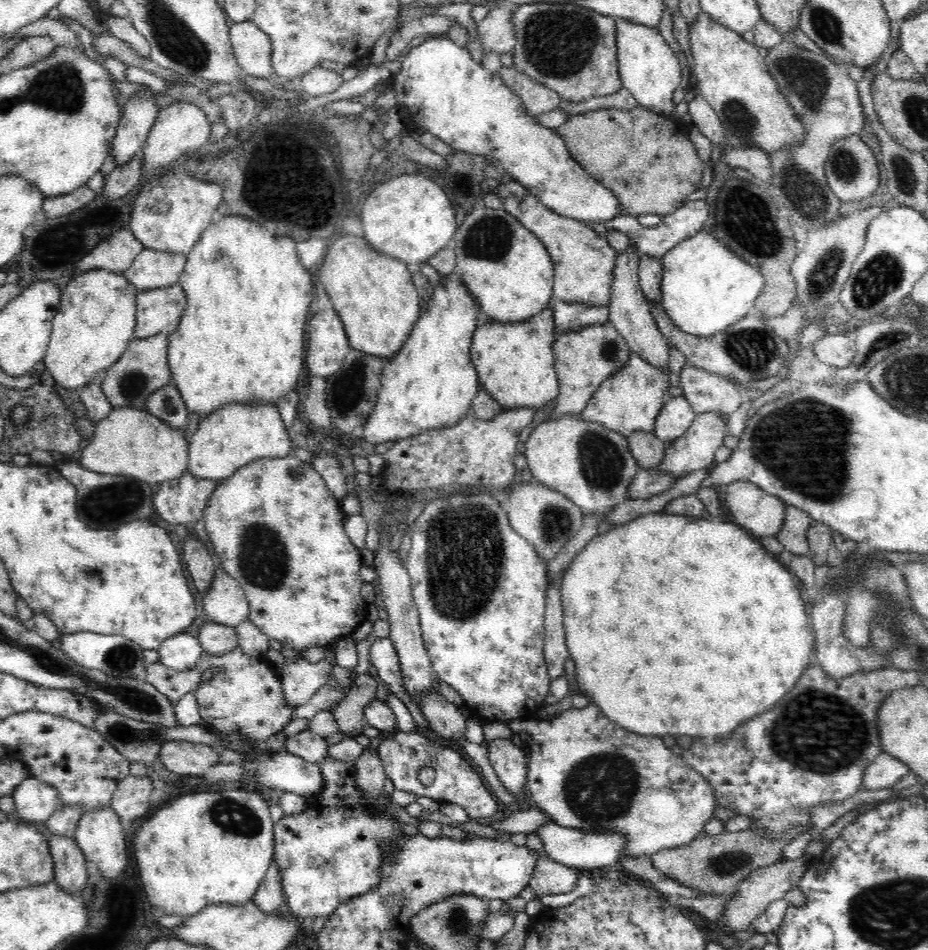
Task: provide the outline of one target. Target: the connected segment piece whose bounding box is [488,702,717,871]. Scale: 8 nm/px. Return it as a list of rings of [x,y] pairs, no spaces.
[[[594,703],[584,708],[570,707],[553,717],[538,721],[534,717],[509,723],[515,734],[527,732],[532,737],[529,765],[526,756],[510,740],[492,740],[488,744],[488,759],[499,781],[515,798],[529,797],[531,806],[551,816],[551,820],[566,828],[584,832],[619,832],[625,836],[625,845],[619,852],[618,870],[625,871],[622,862],[628,856],[652,856],[666,848],[690,844],[713,818],[717,796],[712,785],[685,763],[685,756],[670,751],[662,737],[643,736],[618,727]]]

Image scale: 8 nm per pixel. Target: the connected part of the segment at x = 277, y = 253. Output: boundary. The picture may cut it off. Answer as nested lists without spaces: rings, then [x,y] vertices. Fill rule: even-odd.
[[[222,216],[217,221],[214,220],[200,237],[200,241],[187,257],[186,266],[180,276],[179,283],[183,286],[187,304],[186,310],[174,332],[169,334],[168,364],[171,370],[172,383],[182,395],[187,411],[190,414],[198,414],[199,418],[206,418],[214,414],[218,408],[226,404],[278,404],[282,398],[292,399],[292,390],[298,384],[300,370],[304,368],[304,328],[306,328],[306,316],[309,314],[310,304],[313,303],[314,277],[310,270],[304,268],[296,251],[297,242],[290,236],[276,236],[274,230],[254,224],[248,218],[242,216]]]

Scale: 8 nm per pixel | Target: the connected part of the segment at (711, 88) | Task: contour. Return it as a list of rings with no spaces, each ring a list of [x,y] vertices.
[[[701,10],[698,20],[688,29],[698,90],[722,121],[726,131],[724,141],[730,149],[752,147],[772,155],[806,141],[803,121],[782,95],[754,43],[747,42],[742,35],[712,20]]]

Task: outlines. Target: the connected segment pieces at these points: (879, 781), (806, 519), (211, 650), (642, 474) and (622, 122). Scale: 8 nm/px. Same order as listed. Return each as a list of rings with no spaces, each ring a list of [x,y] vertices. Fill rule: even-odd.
[[[880,752],[874,762],[868,764],[862,776],[863,786],[868,790],[890,788],[909,772],[908,766],[886,752]]]
[[[785,504],[785,519],[775,537],[786,551],[797,555],[810,554],[807,530],[813,521],[808,512]]]
[[[205,624],[200,628],[199,643],[206,654],[223,656],[238,647],[236,628],[222,624]]]
[[[639,467],[632,484],[628,487],[628,499],[641,498],[646,500],[646,498],[654,498],[661,492],[666,492],[668,488],[672,488],[678,480],[680,477],[674,477],[672,473]]]
[[[635,103],[632,109],[598,109],[572,115],[556,130],[578,164],[614,192],[620,203],[620,212],[638,217],[648,213],[666,216],[680,208],[686,196],[700,186],[704,164],[689,139],[690,127],[682,120],[644,109]]]

